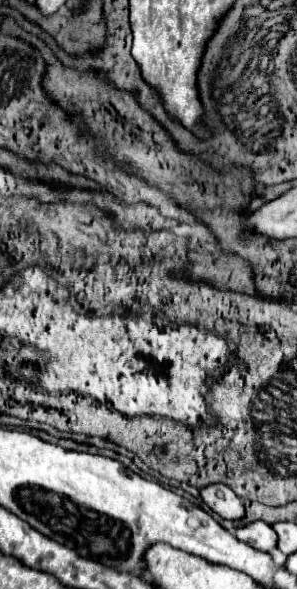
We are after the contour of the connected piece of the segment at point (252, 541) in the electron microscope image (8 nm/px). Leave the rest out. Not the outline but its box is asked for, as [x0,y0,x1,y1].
[236,522,278,554]

